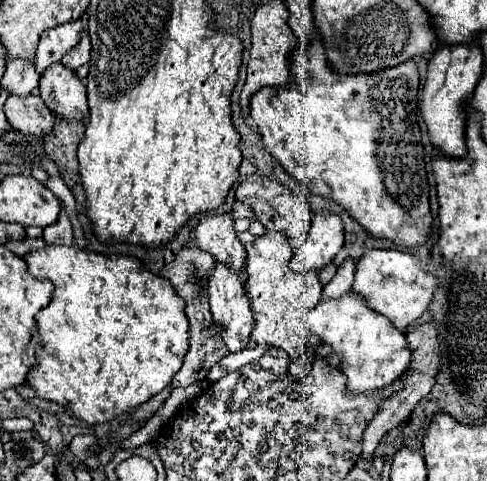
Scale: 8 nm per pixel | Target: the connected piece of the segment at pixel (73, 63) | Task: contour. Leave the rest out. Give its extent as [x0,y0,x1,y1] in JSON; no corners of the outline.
[62,31,90,69]

